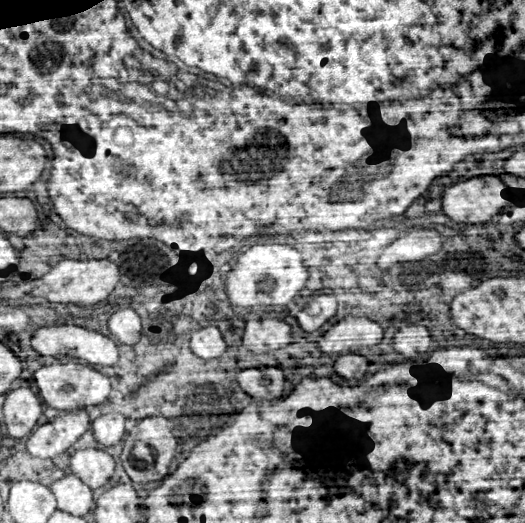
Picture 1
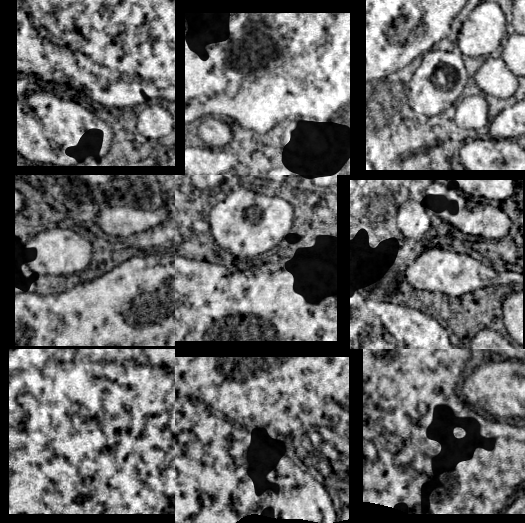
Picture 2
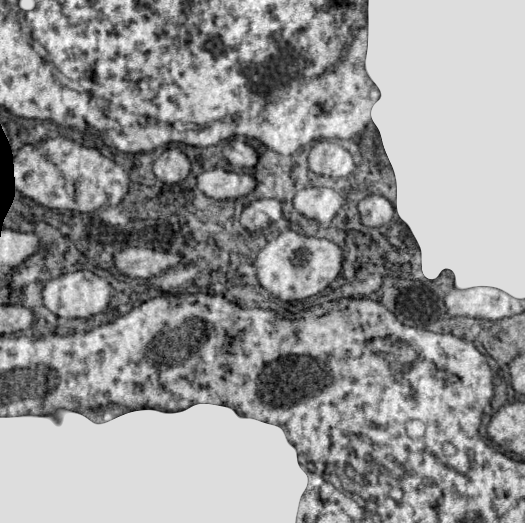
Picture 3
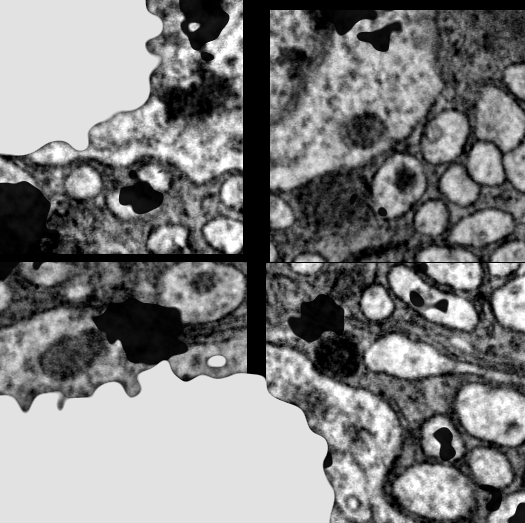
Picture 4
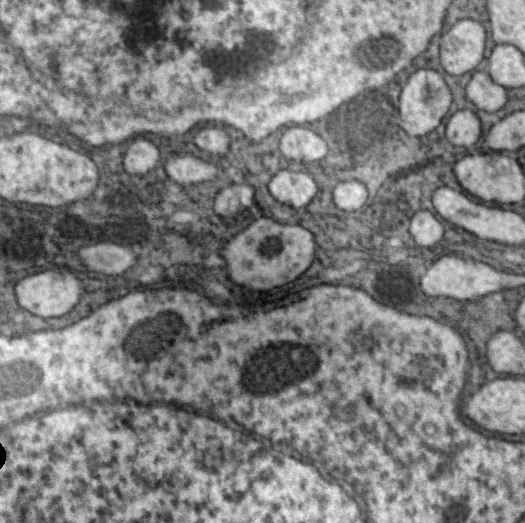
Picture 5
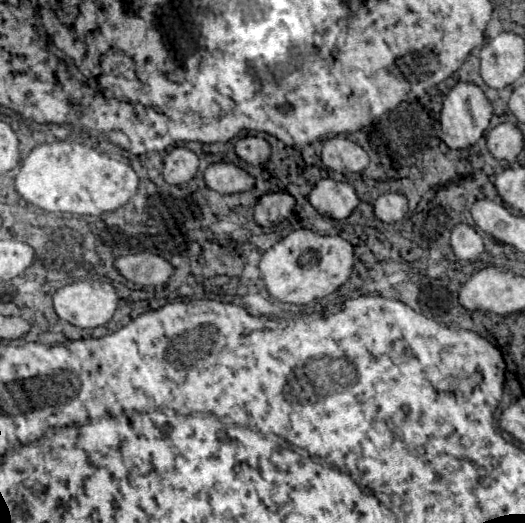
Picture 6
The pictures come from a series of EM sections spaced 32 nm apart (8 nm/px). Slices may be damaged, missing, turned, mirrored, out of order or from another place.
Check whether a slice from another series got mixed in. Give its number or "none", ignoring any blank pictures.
none

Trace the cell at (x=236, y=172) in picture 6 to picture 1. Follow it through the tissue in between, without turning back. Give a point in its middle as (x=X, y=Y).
(x=350, y=334)

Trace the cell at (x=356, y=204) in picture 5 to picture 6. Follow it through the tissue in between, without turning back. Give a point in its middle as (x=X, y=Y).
(x=389, y=208)

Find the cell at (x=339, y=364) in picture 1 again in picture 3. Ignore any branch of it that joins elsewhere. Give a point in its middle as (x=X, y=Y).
(x=241, y=154)

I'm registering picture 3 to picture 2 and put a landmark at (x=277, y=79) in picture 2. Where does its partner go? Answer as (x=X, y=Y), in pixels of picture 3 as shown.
(x=301, y=101)

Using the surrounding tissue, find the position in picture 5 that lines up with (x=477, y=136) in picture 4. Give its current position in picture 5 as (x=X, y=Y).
(x=496, y=40)

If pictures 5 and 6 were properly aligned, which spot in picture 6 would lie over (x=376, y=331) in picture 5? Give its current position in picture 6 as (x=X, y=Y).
(x=415, y=343)

